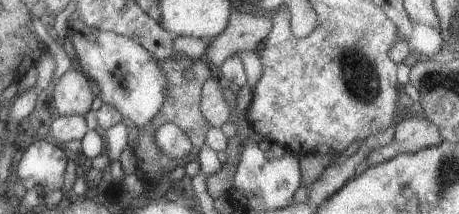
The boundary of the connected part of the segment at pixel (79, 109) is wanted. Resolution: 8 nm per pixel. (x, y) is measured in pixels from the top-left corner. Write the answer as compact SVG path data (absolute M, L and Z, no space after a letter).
M76 62L59 77L50 98L60 114L87 115L91 111L95 95L89 80L91 81Z

